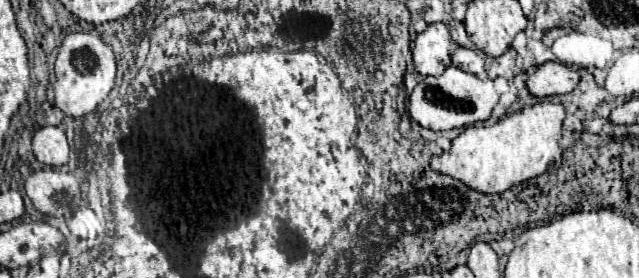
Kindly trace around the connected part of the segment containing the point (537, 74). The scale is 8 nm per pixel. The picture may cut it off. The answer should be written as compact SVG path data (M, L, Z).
M546 62L532 70L526 80L526 88L532 96L544 98L554 94L568 94L580 82L580 74L560 62Z

